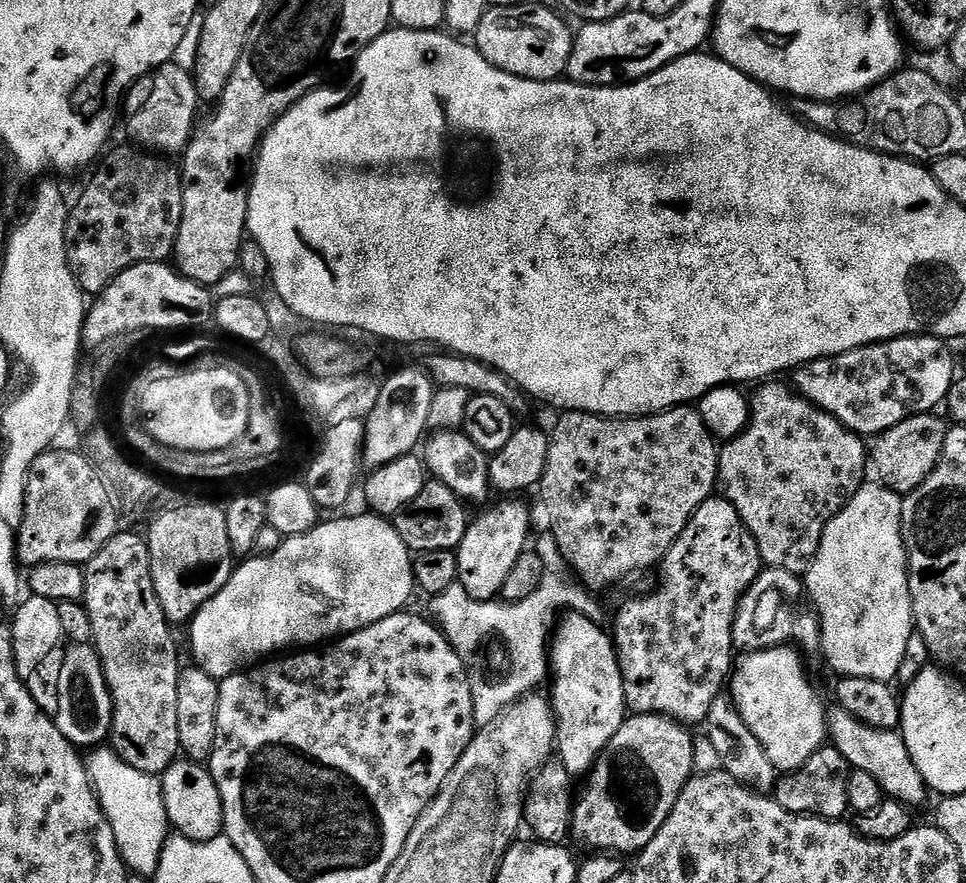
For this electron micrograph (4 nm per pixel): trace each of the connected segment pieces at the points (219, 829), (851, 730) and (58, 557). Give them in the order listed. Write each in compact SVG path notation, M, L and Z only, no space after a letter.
M187 758L177 759L162 774L164 801L168 823L188 840L206 842L222 835L224 830L224 803L218 794L211 771L203 763Z
M836 706L828 713L828 734L831 747L838 749L842 758L846 758L846 762L855 771L870 774L870 778L878 782L885 797L907 806L914 806L930 796L930 789L925 784L922 774L918 774L918 766L914 766L910 750L899 731L872 728L851 716L846 709Z
M49 450L41 453L33 465L29 468L28 481L25 488L25 517L22 518L22 524L16 532L16 559L21 565L35 566L42 563L74 563L81 566L87 565L90 558L94 558L94 554L98 554L98 550L102 550L102 546L106 546L106 542L111 536L116 535L118 531L118 509L115 499L112 499L103 486L102 478L98 474L98 470L88 461L83 451L76 452L56 452L57 450Z

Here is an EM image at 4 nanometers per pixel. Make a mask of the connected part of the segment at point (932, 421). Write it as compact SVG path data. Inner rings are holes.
M923 412L917 416L906 418L898 422L898 426L890 426L890 430L880 433L870 448L870 464L879 479L887 488L901 494L907 494L922 482L941 463L944 455L944 440L948 437L949 425L945 417L940 414ZM941 416L941 417L940 417Z

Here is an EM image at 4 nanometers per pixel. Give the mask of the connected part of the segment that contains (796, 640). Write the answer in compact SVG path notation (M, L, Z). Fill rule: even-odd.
M765 567L760 577L750 586L750 590L740 599L734 618L732 642L737 649L744 652L761 652L764 648L785 646L795 646L805 653L817 651L820 648L820 618L816 615L813 605L806 599L805 581L795 572Z

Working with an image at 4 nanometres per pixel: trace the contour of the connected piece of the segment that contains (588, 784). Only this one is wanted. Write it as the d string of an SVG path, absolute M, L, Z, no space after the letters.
M632 714L624 719L622 726L618 730L618 734L614 734L614 738L604 747L604 753L597 758L592 771L588 773L583 781L584 789L579 789L578 799L575 801L572 809L572 830L571 835L577 836L582 843L588 848L594 848L600 854L625 854L624 852L632 852L631 854L639 854L644 847L654 838L654 834L658 834L658 830L662 830L662 826L666 822L666 818L670 818L670 810L674 810L674 802L678 802L678 798L682 794L682 790L687 786L688 781L694 775L694 752L693 744L694 736L691 735L689 729L677 720L672 720L668 716L659 716L658 714Z

